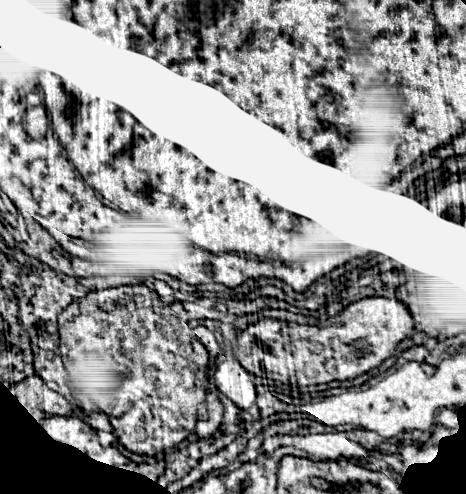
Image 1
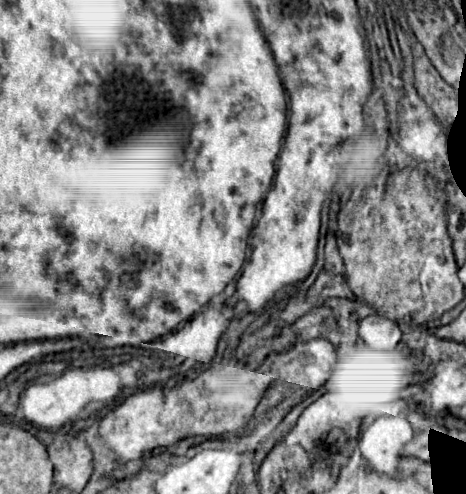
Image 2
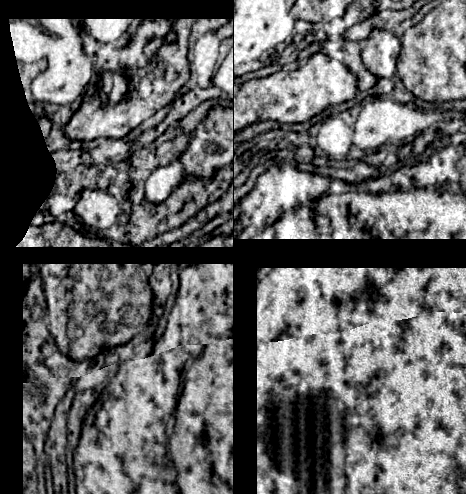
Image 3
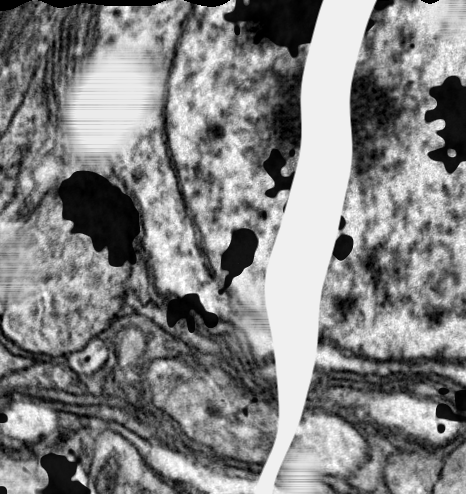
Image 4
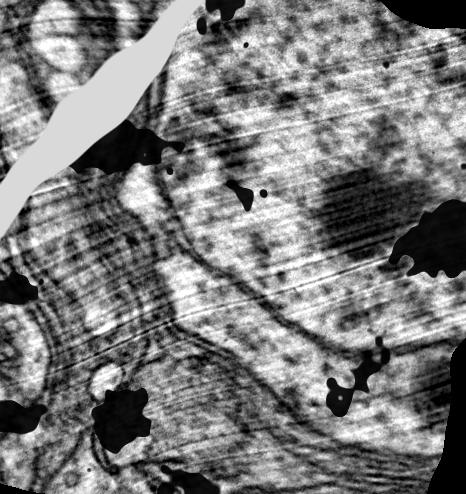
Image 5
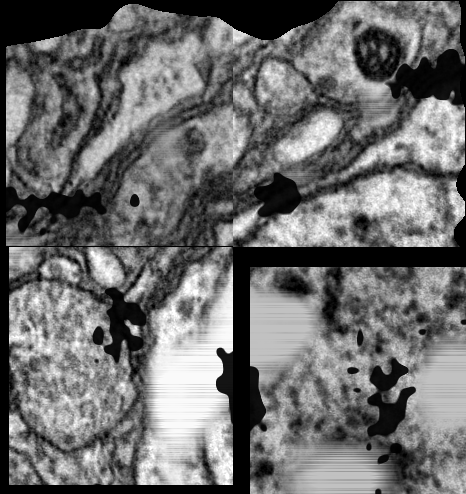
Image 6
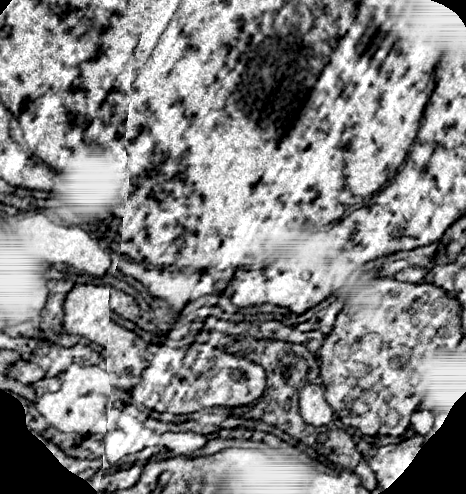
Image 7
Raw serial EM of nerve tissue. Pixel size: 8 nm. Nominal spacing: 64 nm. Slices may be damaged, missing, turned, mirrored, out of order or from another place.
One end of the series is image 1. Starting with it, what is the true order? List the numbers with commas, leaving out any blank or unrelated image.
1, 6, 4, 7, 2, 5, 3

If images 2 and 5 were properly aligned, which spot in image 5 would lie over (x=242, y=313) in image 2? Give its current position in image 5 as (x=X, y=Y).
(x=158, y=248)

